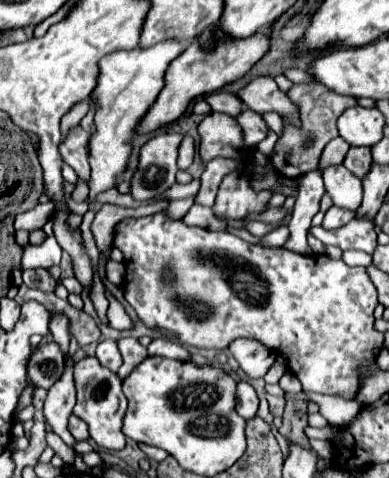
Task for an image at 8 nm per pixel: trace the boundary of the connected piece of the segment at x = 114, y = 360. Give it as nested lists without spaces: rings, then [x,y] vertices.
[[[102,340],[98,344],[98,348],[96,348],[96,358],[100,360],[102,366],[116,372],[120,368],[120,364],[122,364],[122,356],[120,356],[116,340]]]

